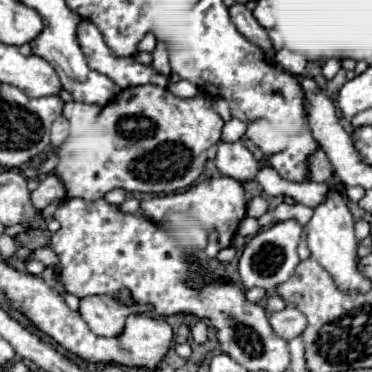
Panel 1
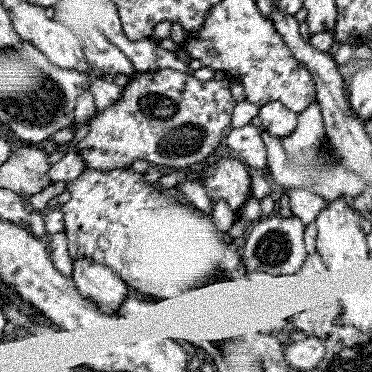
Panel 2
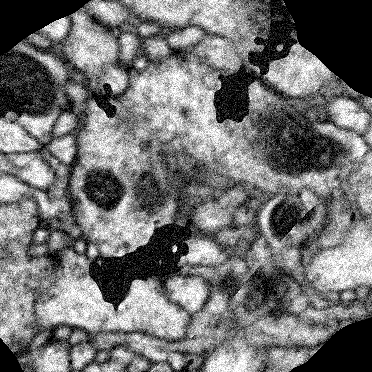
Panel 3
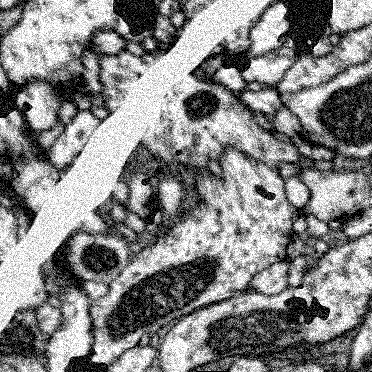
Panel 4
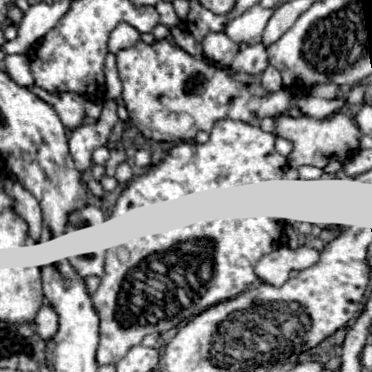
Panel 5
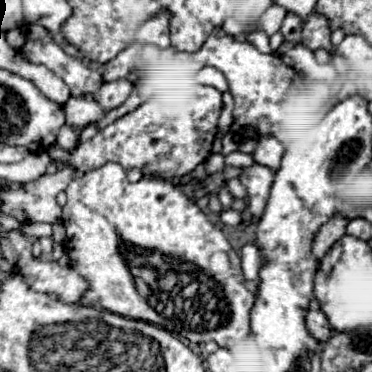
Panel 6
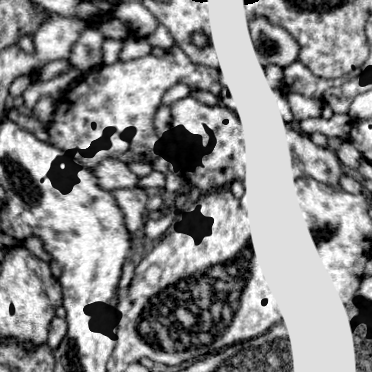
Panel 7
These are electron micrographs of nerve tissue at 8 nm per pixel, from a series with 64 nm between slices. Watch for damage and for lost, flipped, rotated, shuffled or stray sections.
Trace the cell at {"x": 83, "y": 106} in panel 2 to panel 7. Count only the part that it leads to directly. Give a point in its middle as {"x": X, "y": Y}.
{"x": 349, "y": 156}

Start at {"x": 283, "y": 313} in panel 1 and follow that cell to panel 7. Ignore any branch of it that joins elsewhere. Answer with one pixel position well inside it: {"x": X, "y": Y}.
{"x": 58, "y": 328}

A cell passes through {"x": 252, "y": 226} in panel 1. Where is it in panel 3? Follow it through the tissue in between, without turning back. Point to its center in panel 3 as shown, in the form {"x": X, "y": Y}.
{"x": 243, "y": 215}

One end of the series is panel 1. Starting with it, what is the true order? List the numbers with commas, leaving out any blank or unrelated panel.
1, 2, 3, 4, 5, 6, 7

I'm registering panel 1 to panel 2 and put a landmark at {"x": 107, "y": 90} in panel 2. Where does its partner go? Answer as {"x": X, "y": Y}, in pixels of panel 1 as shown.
{"x": 85, "y": 113}

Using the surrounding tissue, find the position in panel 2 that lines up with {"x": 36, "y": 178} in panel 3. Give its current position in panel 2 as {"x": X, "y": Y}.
{"x": 111, "y": 52}

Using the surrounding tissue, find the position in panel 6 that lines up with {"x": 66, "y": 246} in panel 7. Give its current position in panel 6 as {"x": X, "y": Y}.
{"x": 308, "y": 234}

